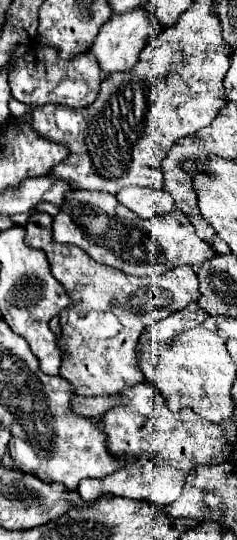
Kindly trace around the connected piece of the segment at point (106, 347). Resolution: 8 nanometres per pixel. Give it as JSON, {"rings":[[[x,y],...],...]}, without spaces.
{"rings":[[[34,213],[28,219],[26,245],[44,249],[52,275],[72,297],[72,303],[60,313],[62,333],[58,335],[58,341],[66,351],[62,357],[60,377],[74,385],[76,395],[116,395],[126,387],[138,385],[144,379],[144,373],[136,367],[136,343],[142,331],[154,321],[166,319],[200,297],[198,279],[190,265],[182,265],[154,279],[118,273],[118,269],[96,263],[74,245],[56,243],[52,237],[52,217],[48,213]]]}

